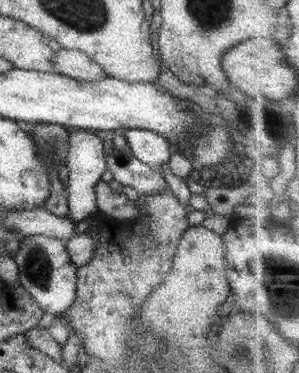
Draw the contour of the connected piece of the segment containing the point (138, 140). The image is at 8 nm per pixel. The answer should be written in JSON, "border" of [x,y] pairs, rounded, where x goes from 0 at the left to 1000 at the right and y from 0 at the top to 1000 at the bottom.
{"border":[[[411,346],[408,359],[438,416],[472,437],[488,437],[502,448],[559,440],[565,378],[545,365],[488,346]]]}

